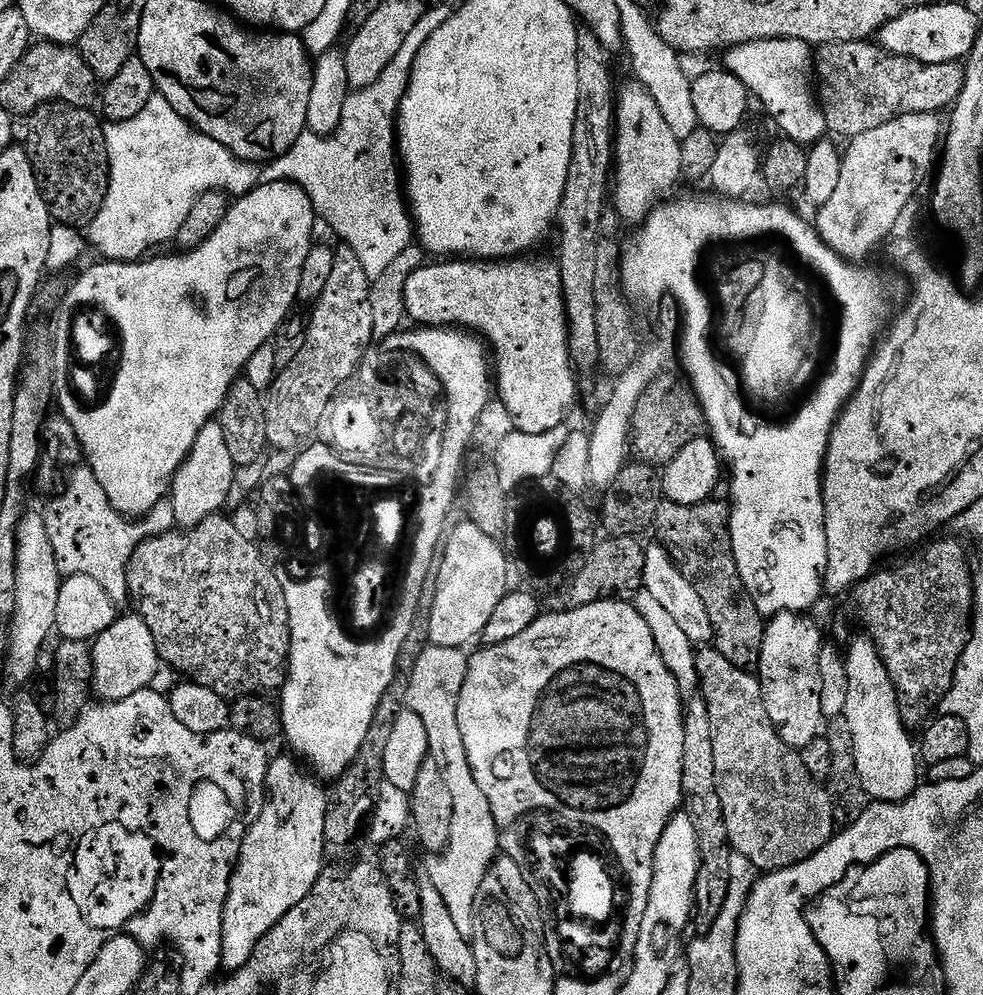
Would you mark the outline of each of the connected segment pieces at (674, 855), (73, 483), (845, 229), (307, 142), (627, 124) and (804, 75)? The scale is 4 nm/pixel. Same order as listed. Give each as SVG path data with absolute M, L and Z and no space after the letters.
M684 810L677 811L666 826L654 854L654 882L648 895L650 914L654 918L670 918L672 924L678 924L682 918L689 921L693 919L693 892L699 866L698 839L695 837L694 825Z
M87 464L77 465L69 471L70 476L62 494L52 499L43 511L46 534L54 549L55 562L63 577L86 576L96 582L117 606L128 600L128 564L133 551L145 540L146 536L159 536L162 532L171 531L176 524L176 511L171 499L159 500L143 518L131 518L121 515L106 496L106 490L98 482L97 476Z
M935 112L906 114L886 122L886 126L878 126L878 130L866 130L866 134L858 134L847 141L848 149L845 147L842 152L842 174L838 178L838 186L830 202L819 205L817 212L820 213L814 219L816 231L839 256L849 262L867 261L864 259L871 254L872 247L879 240L887 241L893 235L899 216L913 203L911 200L915 198L920 183L937 163L938 149L942 144L940 119Z
M405 50L398 53L395 62L384 71L382 78L378 78L378 82L374 82L374 86L359 89L348 96L345 109L342 110L343 120L336 132L330 136L320 136L306 130L286 154L260 168L261 184L287 180L303 189L311 200L317 219L323 223L325 221L347 247L363 252L364 269L371 281L377 280L382 271L386 270L386 266L390 266L402 250L411 247L414 240L414 222L408 213L408 204L402 189L396 119L415 61L415 51Z
M631 82L632 84L621 83L618 88L618 95L615 97L616 101L616 127L614 129L614 209L620 216L621 221L632 223L632 226L639 226L643 224L644 219L650 215L655 208L658 207L658 202L663 201L669 195L668 191L675 186L676 183L681 183L682 177L680 167L682 166L682 150L681 141L675 136L674 132L670 130L670 125L663 117L662 110L659 109L657 102L650 94L650 90L639 82Z
M756 39L737 47L727 49L725 71L734 74L748 88L749 93L764 103L766 111L772 115L781 135L798 144L811 146L827 135L825 114L819 106L814 81L815 59L813 47L801 39Z

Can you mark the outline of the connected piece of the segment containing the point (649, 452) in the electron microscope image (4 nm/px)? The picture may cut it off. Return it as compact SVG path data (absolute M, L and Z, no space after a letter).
M661 374L638 398L638 406L634 406L634 418L632 419L632 431L630 433L630 452L639 463L653 466L666 466L681 452L688 443L694 442L694 438L705 435L706 421L704 411L700 405L700 399L692 391L687 379Z

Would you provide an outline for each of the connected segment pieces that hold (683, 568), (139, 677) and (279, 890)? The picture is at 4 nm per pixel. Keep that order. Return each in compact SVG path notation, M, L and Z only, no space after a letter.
M704 500L694 506L662 503L658 506L654 528L660 531L659 539L680 567L680 573L698 590L698 598L702 598L702 606L706 606L710 618L715 648L738 670L756 674L760 671L766 620L758 606L754 606L754 598L750 598L738 574L728 525L730 508L718 500Z
M121 615L107 628L101 636L97 636L91 645L93 658L92 688L101 701L130 698L130 694L138 694L153 682L156 671L162 668L162 661L154 634L150 634L150 626L141 616Z
M280 756L277 760L275 757L269 763L268 777L264 779L268 801L265 802L260 817L247 825L240 855L234 861L232 880L228 883L228 897L222 914L220 963L225 969L228 968L229 973L238 971L246 966L246 962L250 962L250 954L254 954L257 942L294 906L298 906L298 902L302 902L306 894L310 894L314 882L318 882L318 878L326 870L324 815L328 809L328 792L311 771L303 772L300 769L299 759L288 756Z

